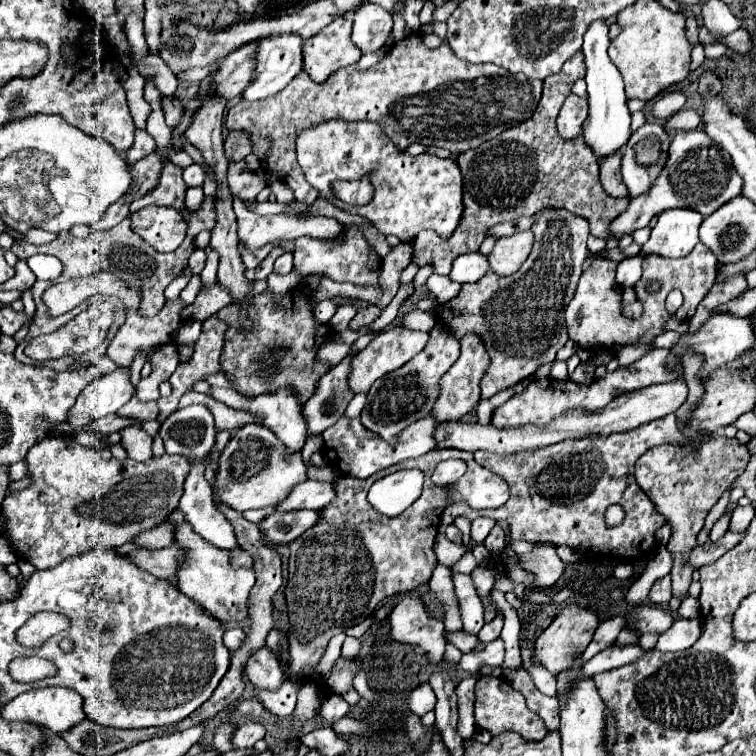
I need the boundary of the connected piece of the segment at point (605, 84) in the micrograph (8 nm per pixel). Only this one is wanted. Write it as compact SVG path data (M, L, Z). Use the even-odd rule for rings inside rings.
M604 19L594 21L586 35L584 35L584 57L586 57L586 65L588 65L588 73L586 73L586 83L588 83L588 119L582 125L582 139L586 143L586 147L590 147L590 151L596 155L598 163L610 155L614 155L616 151L620 151L630 135L630 111L626 107L626 93L624 93L624 83L622 83L622 75L616 69L616 65L610 61L606 49L608 49L610 41L608 41L608 25Z

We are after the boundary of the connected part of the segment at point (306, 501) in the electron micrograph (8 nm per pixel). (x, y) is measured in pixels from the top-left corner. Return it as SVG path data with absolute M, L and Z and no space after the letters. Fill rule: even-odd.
M306 479L302 483L294 485L292 491L286 495L286 499L280 501L278 505L274 505L274 509L276 511L300 511L300 509L320 511L332 499L334 499L332 483L322 483L322 481Z

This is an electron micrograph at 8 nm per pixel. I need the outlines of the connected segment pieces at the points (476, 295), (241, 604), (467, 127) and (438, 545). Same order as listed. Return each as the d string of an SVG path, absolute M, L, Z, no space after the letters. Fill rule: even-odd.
M564 209L542 211L534 217L530 229L534 233L534 249L514 275L500 277L494 271L488 271L480 281L462 285L460 293L442 307L438 305L434 313L436 323L442 323L458 341L466 333L476 333L482 339L490 355L488 371L480 381L482 397L492 397L492 393L532 377L540 365L556 359L556 353L568 341L564 309L568 297L572 297L576 291L576 283L582 275L582 263L586 259L594 257L620 263L642 249L640 245L630 245L626 249L616 247L610 251L590 253L586 249L590 229L588 223Z
M176 507L166 521L170 521L176 527L174 539L178 549L182 549L186 553L184 563L178 567L176 571L176 579L178 579L178 589L188 595L190 599L194 599L196 603L200 603L206 611L210 611L220 623L240 623L248 617L248 609L246 609L246 599L250 589L256 583L254 571L250 569L232 569L230 559L228 559L228 551L220 551L214 545L210 545L208 541L204 541L198 533L194 533L192 525L186 523L184 513Z
M414 33L414 35L398 41L386 53L386 57L370 69L362 71L356 65L344 67L344 69L332 73L328 77L328 81L322 85L312 83L304 73L300 73L296 79L292 79L292 83L288 83L288 87L284 91L280 91L264 101L244 103L244 99L242 99L234 107L230 107L230 111L226 115L226 127L228 127L228 131L248 133L250 143L252 143L252 153L258 159L266 161L268 169L274 175L278 175L294 191L298 201L314 203L318 193L316 193L316 189L312 189L306 183L306 179L296 163L296 157L294 157L296 135L300 135L300 131L310 125L316 125L324 119L334 119L334 117L344 119L344 121L368 119L368 121L376 121L384 129L384 133L392 141L396 141L396 147L400 147L400 149L406 149L416 141L416 143L424 143L424 145L444 147L458 155L462 151L480 147L482 141L500 135L500 131L504 131L506 127L514 127L514 125L522 123L524 119L532 117L532 111L536 109L540 95L542 95L540 79L528 79L526 75L520 75L520 73L512 75L496 65L468 63L468 61L452 55L452 49L448 47L448 43L440 45L438 49L426 49L422 43L422 35Z
M666 415L652 423L644 423L624 435L608 435L596 439L568 439L552 447L542 447L540 451L528 451L520 455L492 455L488 451L476 451L474 459L482 467L500 475L510 487L510 499L500 509L474 511L464 503L451 503L440 516L438 534L434 544L438 562L445 567L455 564L467 548L451 548L451 541L445 537L445 528L456 517L476 519L478 515L490 519L504 519L510 525L512 541L552 541L556 545L568 545L582 551L598 551L596 555L606 557L628 557L638 561L638 557L652 557L658 547L656 531L666 525L666 517L654 509L654 503L638 487L634 479L636 459L652 449L654 445L684 441L692 445L694 441L678 431L676 415ZM622 505L624 521L618 527L606 525L606 507Z

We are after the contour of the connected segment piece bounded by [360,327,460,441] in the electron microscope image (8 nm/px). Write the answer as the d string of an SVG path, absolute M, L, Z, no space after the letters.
M434 327L430 333L430 341L418 355L414 355L400 369L392 371L392 375L384 375L384 379L378 379L372 385L366 397L366 405L360 413L362 425L388 441L394 441L394 435L398 435L404 427L422 417L428 417L438 395L440 375L444 375L456 363L458 357L460 343L456 343L456 339L448 339L448 335L440 335L440 331L436 331Z

